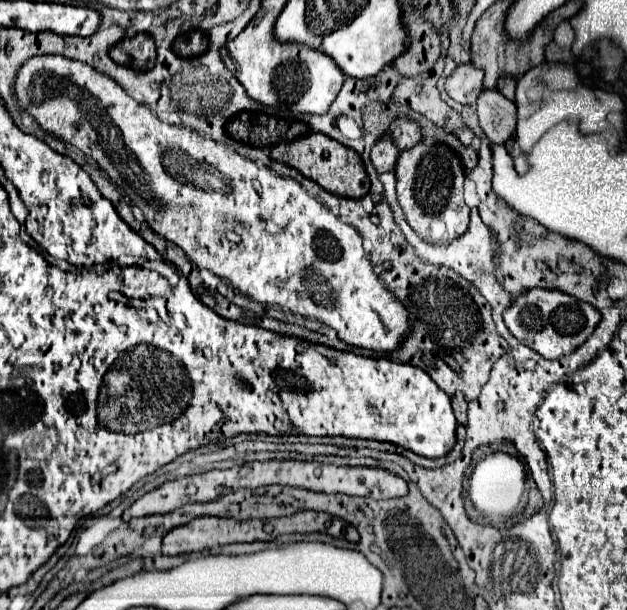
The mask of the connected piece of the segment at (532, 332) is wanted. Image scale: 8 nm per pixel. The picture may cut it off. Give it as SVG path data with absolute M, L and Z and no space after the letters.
M528 290L504 312L504 322L522 344L530 346L546 360L556 360L560 356L572 354L592 336L600 322L600 312L592 304L578 302L576 306L576 298L560 290Z

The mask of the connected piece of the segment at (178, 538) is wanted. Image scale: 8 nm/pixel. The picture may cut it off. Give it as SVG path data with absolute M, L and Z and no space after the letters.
M194 518L190 524L168 532L162 540L162 554L190 554L232 542L262 540L264 522L232 522L228 518Z

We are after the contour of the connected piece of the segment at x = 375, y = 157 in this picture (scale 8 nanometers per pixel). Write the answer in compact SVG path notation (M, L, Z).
M384 136L384 138L380 138L380 140L372 146L370 158L372 158L374 168L382 174L382 172L388 172L388 170L394 168L396 160L398 160L398 154L400 154L400 152L398 152L398 148L394 146L392 138L390 138L390 136Z

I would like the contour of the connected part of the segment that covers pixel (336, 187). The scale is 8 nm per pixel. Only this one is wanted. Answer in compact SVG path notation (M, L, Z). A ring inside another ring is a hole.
M312 132L304 138L296 138L294 142L282 142L272 148L272 158L296 168L302 172L306 178L318 182L324 190L328 190L334 196L342 198L362 198L370 192L370 178L364 174L364 164L362 158L352 150L342 146L340 142L320 134ZM364 178L366 178L366 190L364 190Z

